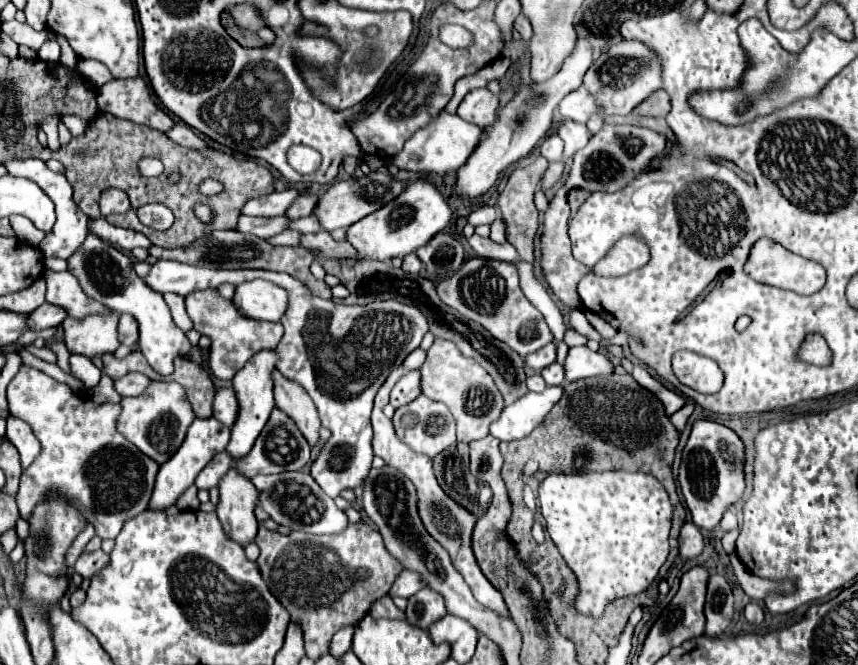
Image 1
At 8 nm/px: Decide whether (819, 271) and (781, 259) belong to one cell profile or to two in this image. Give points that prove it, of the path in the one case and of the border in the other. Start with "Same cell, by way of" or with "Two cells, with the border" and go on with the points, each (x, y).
Same cell, by way of (799, 269)

